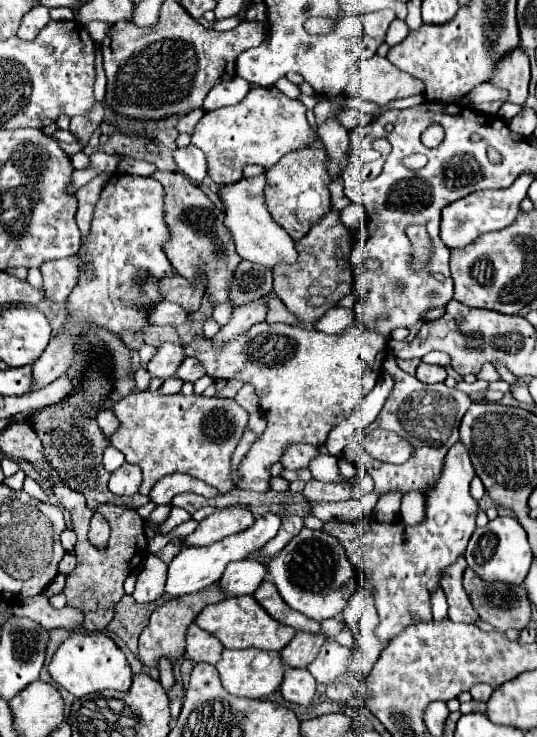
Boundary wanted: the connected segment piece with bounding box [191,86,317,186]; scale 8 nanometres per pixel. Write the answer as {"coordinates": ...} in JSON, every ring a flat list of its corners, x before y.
{"coordinates":[[255,86,239,104,205,112,191,134,191,144,205,152,209,176,217,184,235,184,243,178,243,168,247,164,271,168,287,152,299,150,317,140,317,132,311,130,305,112,307,108,299,100,289,100,275,86]]}

